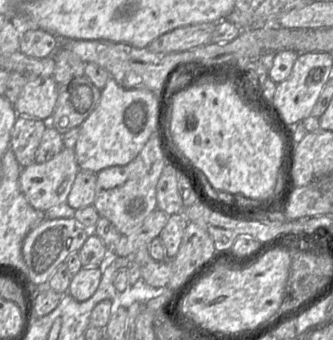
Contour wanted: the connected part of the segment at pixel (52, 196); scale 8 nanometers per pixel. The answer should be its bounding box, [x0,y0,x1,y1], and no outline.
[20,148,78,211]

